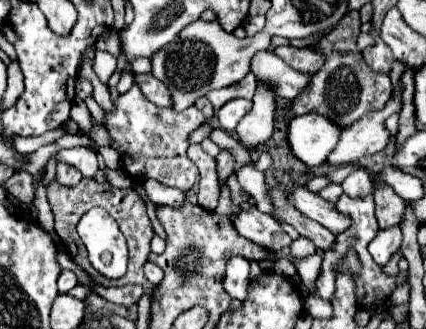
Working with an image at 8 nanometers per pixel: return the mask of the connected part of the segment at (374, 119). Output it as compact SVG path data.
M401 98L389 100L389 104L383 110L367 112L361 120L345 128L341 132L341 140L337 142L337 148L327 156L325 164L343 166L381 152L389 142L385 120L399 108L401 108Z

